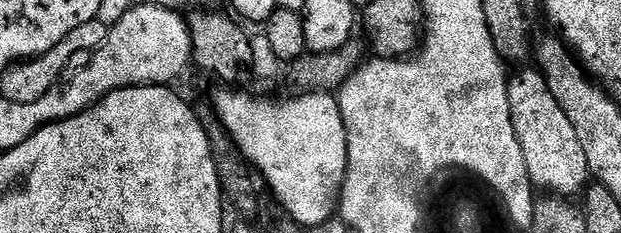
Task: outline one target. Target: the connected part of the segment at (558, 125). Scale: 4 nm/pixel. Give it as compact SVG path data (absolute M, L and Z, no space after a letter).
M538 68L523 69L519 74L512 76L507 83L507 94L509 95L509 111L513 119L513 131L517 135L517 143L521 143L521 155L525 155L525 167L536 190L546 191L551 195L571 195L584 188L588 184L589 174L587 171L587 160L585 151L581 151L581 139L577 139L577 131L573 131L573 123L565 119L565 111L553 99L553 91L547 89L543 74Z

